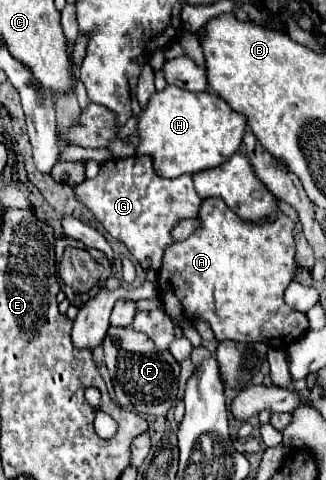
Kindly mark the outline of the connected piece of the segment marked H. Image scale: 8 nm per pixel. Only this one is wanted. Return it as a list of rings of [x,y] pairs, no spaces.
[[[166,85],[162,93],[152,95],[146,111],[142,111],[138,119],[138,135],[142,141],[136,155],[150,157],[154,171],[158,171],[160,177],[178,177],[182,173],[194,175],[226,163],[242,145],[246,127],[248,119],[232,111],[218,95],[210,91],[190,93],[180,87]]]

